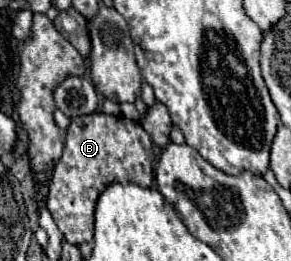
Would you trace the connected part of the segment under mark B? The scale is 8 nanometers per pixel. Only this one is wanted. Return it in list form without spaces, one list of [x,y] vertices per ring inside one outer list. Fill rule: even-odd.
[[[92,113],[72,119],[48,195],[48,209],[72,245],[90,243],[94,235],[94,203],[110,183],[136,183],[151,187],[154,180],[153,142],[140,123],[122,115]]]

